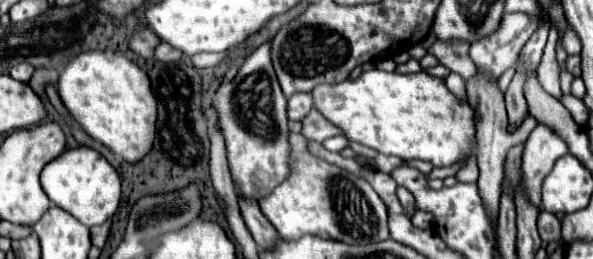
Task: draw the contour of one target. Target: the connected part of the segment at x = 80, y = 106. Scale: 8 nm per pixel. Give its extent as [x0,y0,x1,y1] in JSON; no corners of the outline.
[59,52,157,162]

